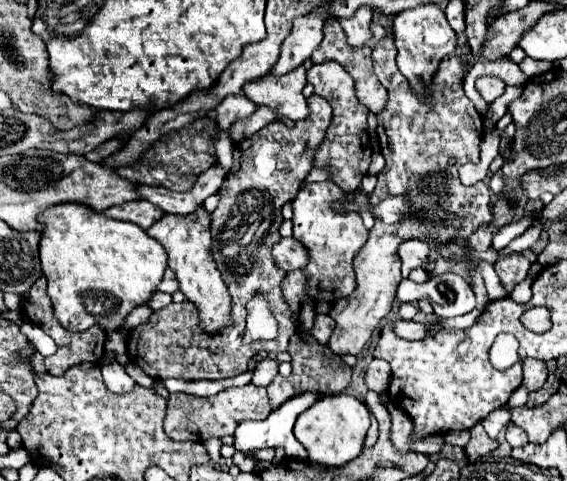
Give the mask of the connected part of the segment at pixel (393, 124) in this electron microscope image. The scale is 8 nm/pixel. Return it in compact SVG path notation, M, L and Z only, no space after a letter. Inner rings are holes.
M387 34L373 50L373 68L379 82L389 92L387 108L377 114L379 126L377 136L381 144L381 152L385 156L385 168L377 176L377 186L371 194L371 204L377 206L383 198L395 194L407 194L431 222L435 222L435 234L439 238L447 238L451 234L451 214L459 214L459 234L467 236L477 226L491 222L491 190L485 182L477 182L473 186L463 186L459 180L459 168L467 162L479 162L479 144L483 132L483 118L475 110L473 102L463 92L463 78L471 70L467 64L469 56L449 56L443 58L439 70L433 78L433 110L419 102L409 86L407 78L397 70L395 64L395 46L393 36Z

